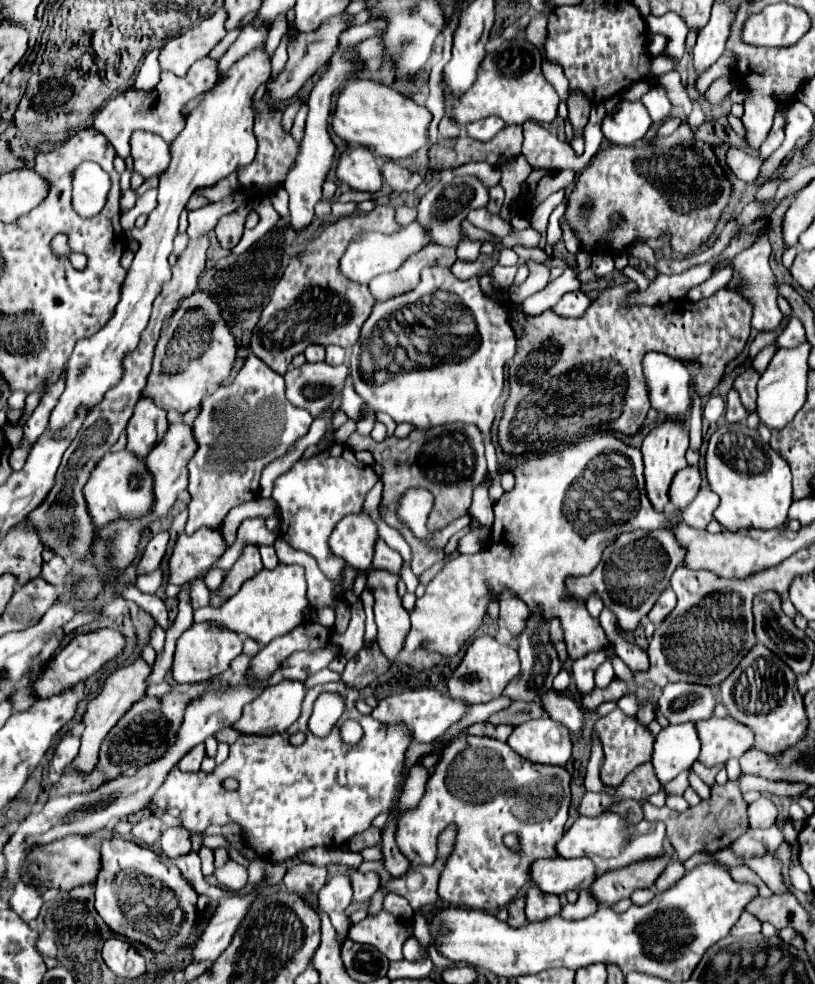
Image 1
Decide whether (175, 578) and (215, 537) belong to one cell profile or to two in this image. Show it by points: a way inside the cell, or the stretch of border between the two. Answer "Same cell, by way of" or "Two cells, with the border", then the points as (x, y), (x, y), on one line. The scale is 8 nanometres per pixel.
Same cell, by way of (178, 557), (188, 546)

